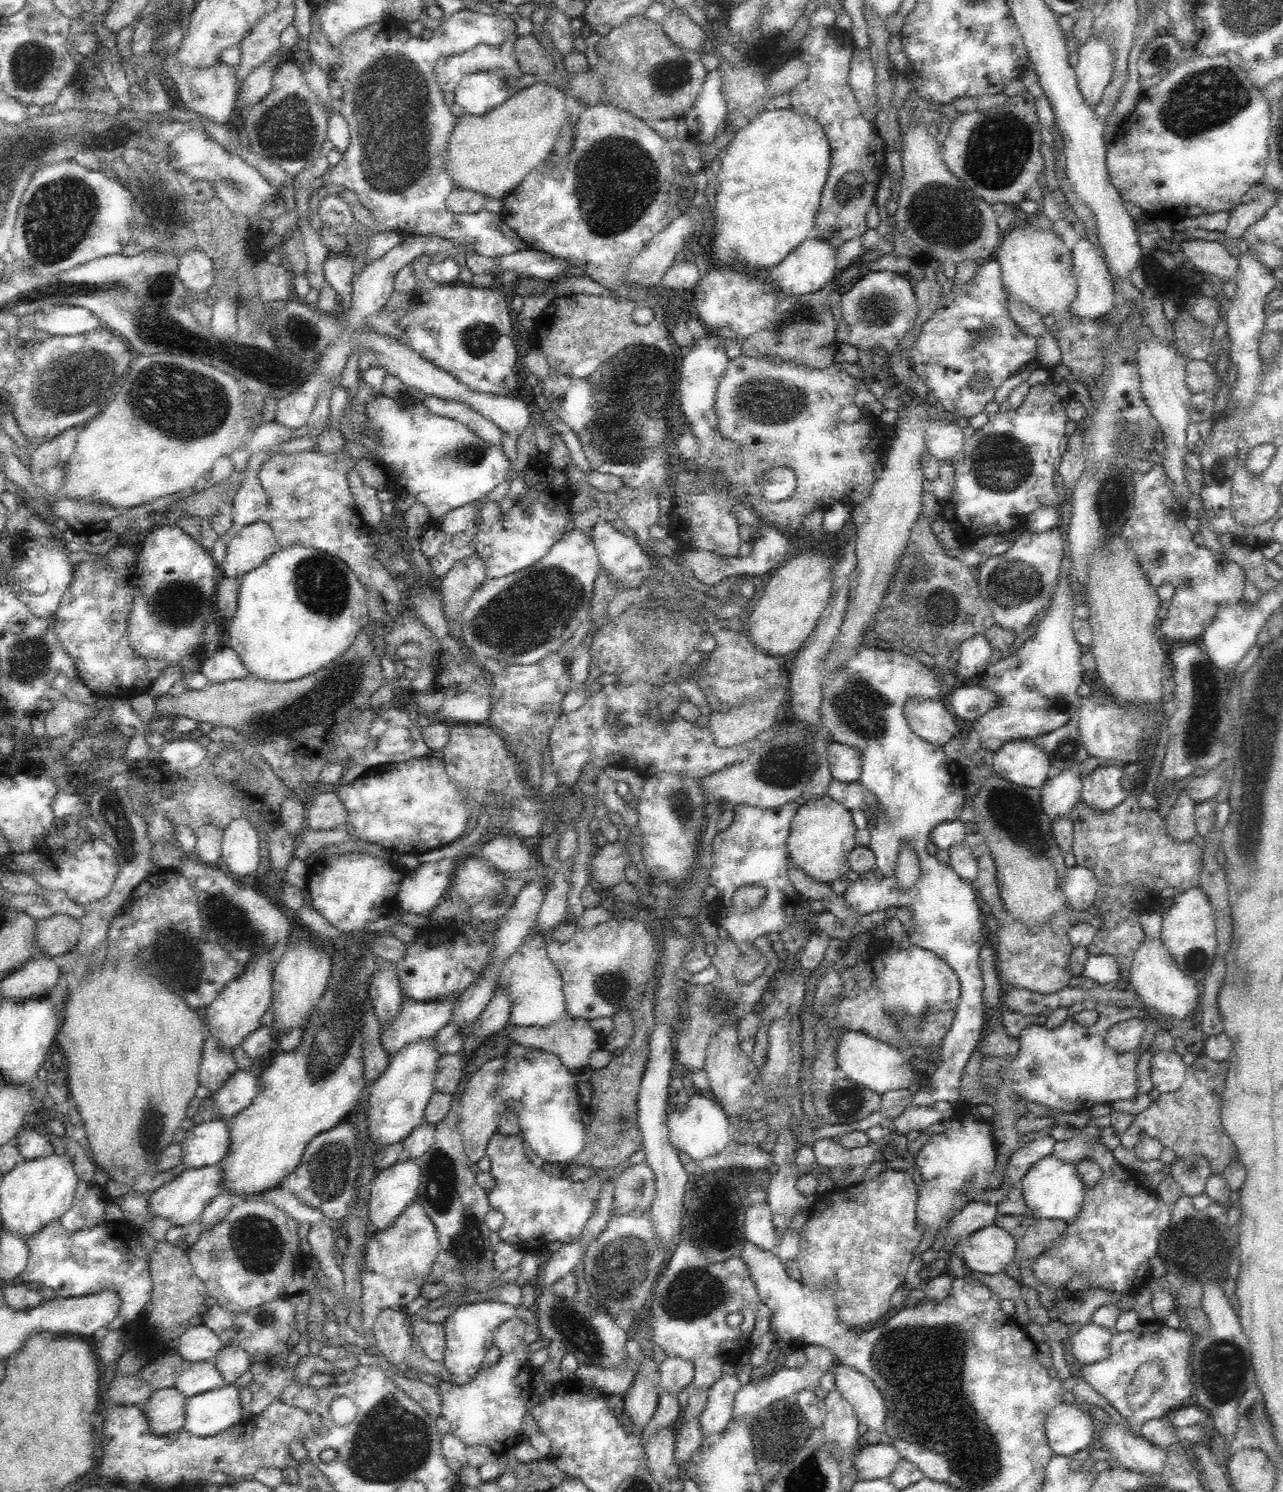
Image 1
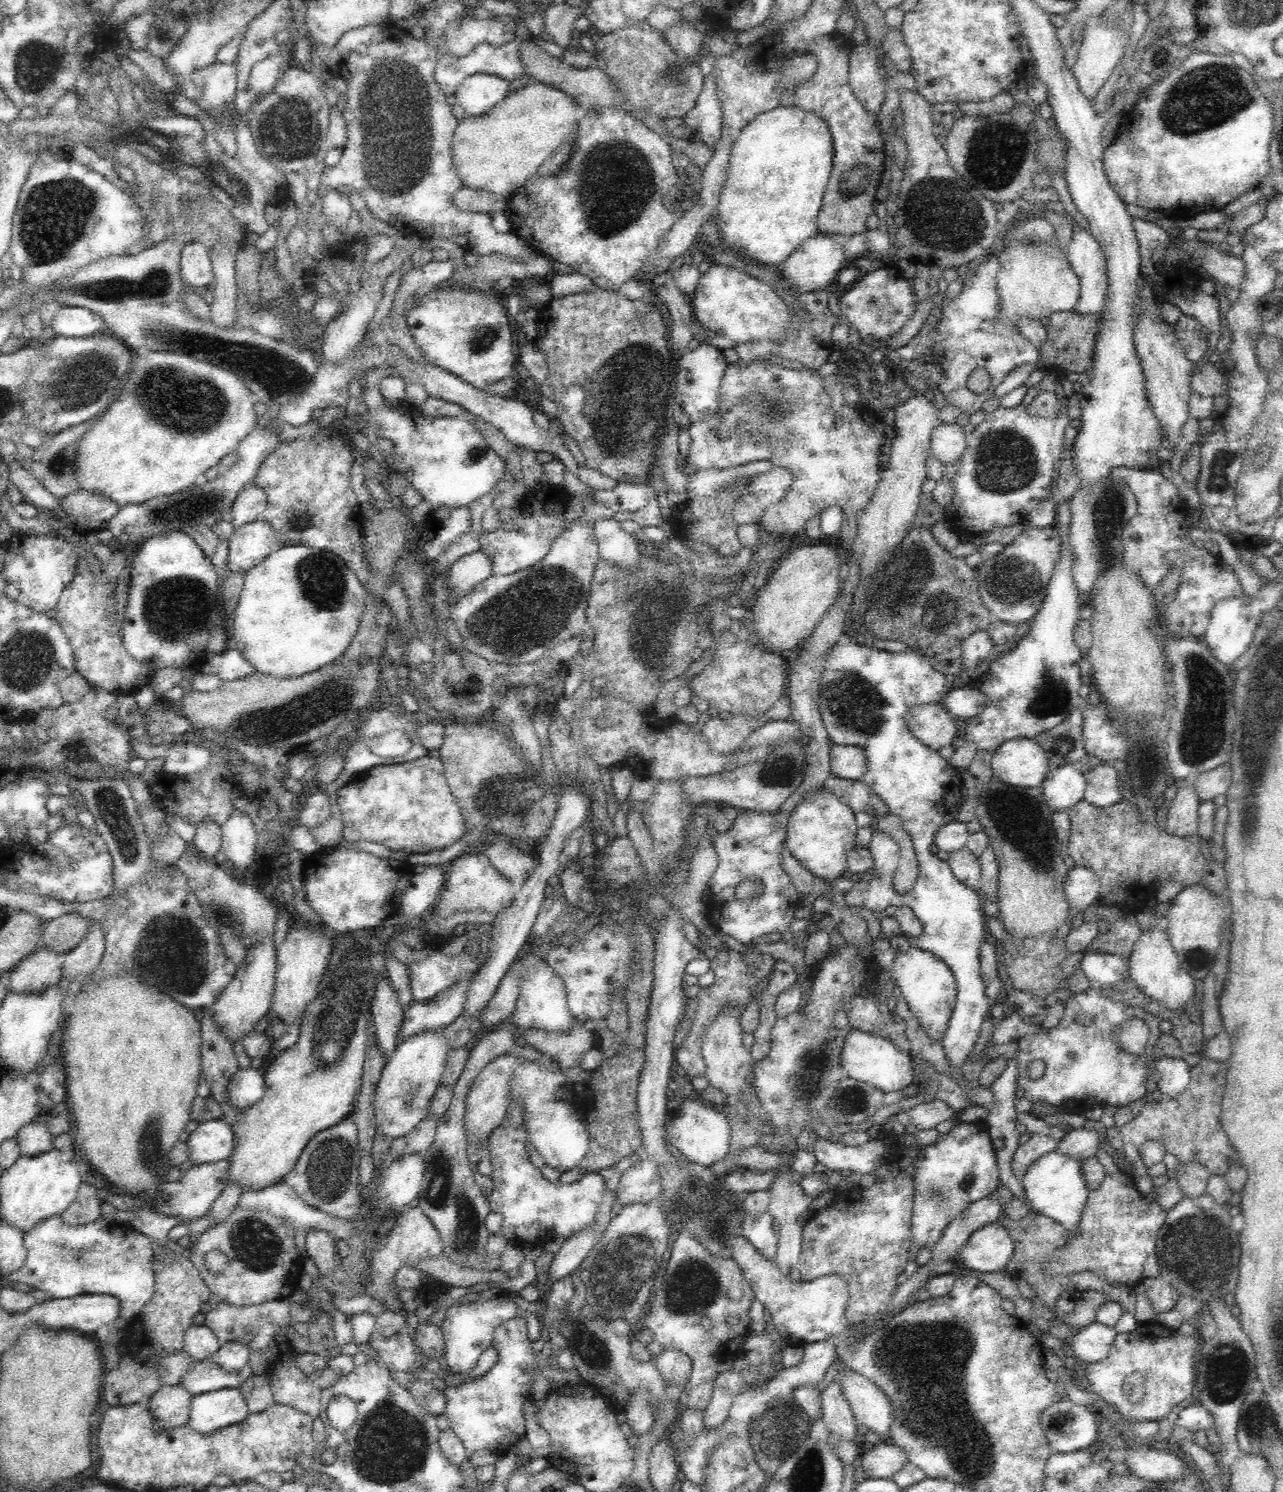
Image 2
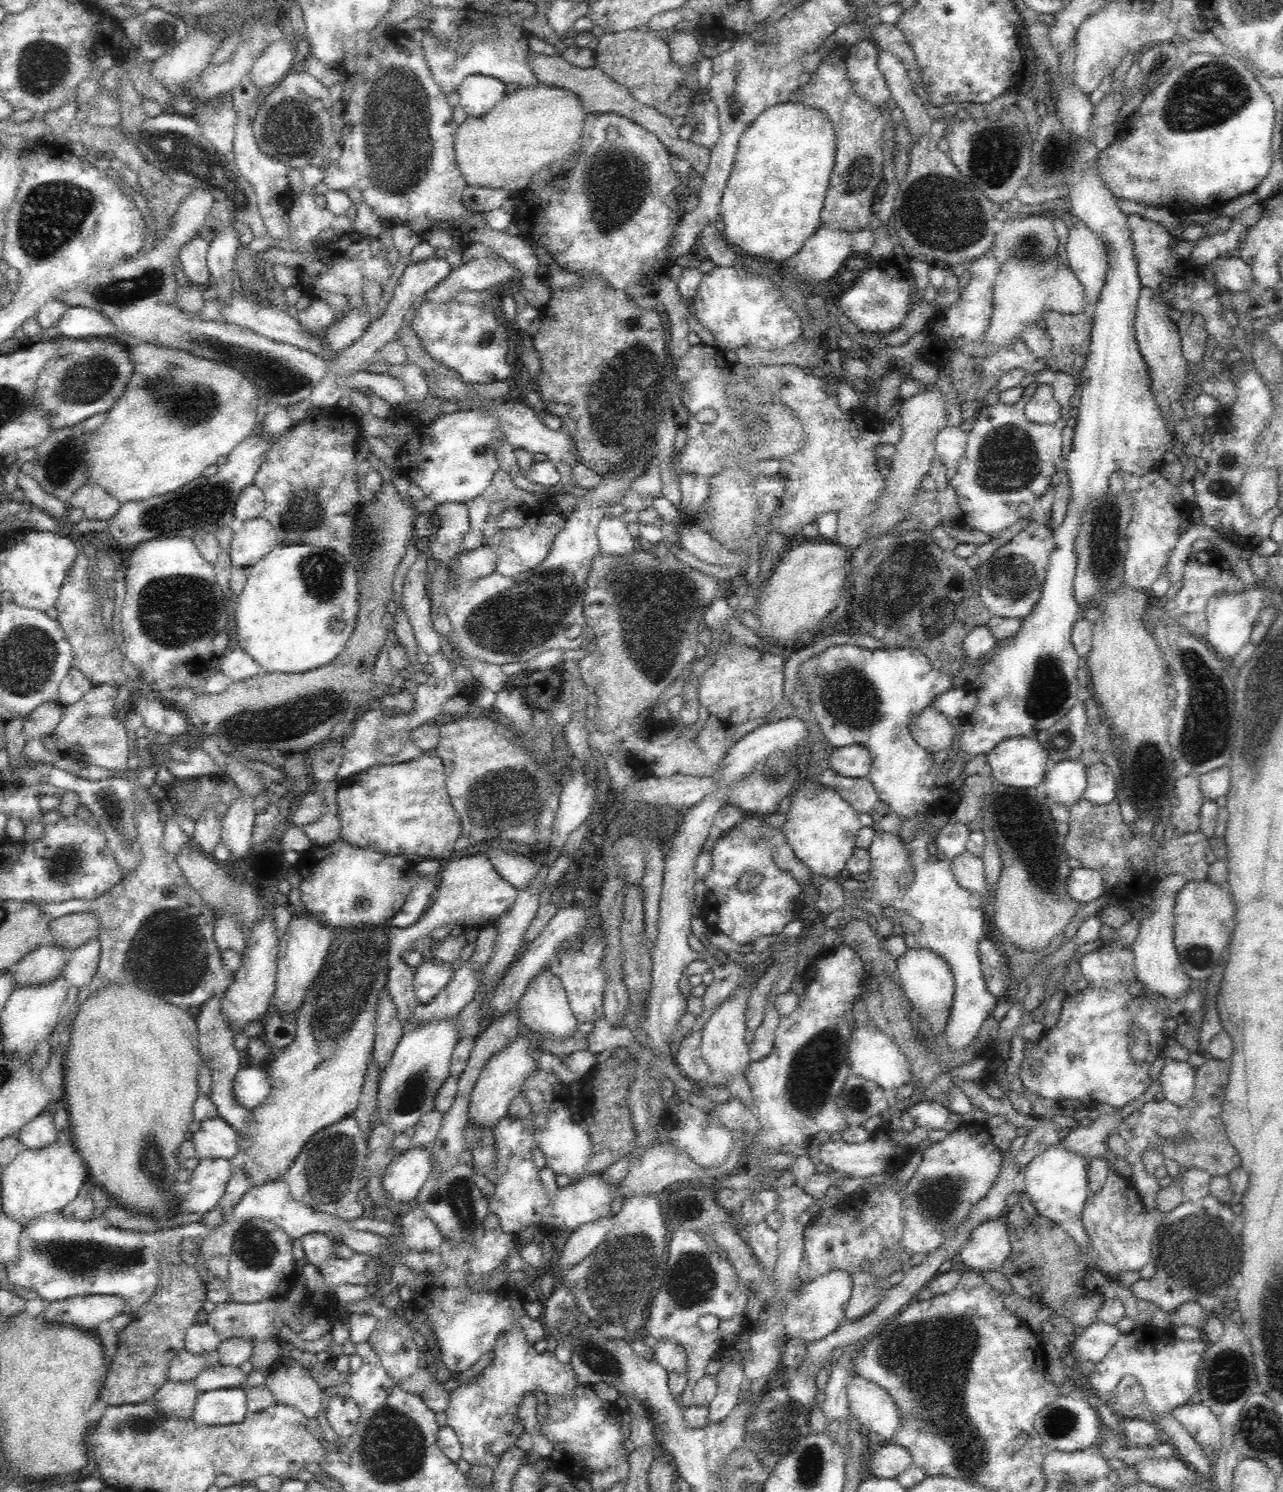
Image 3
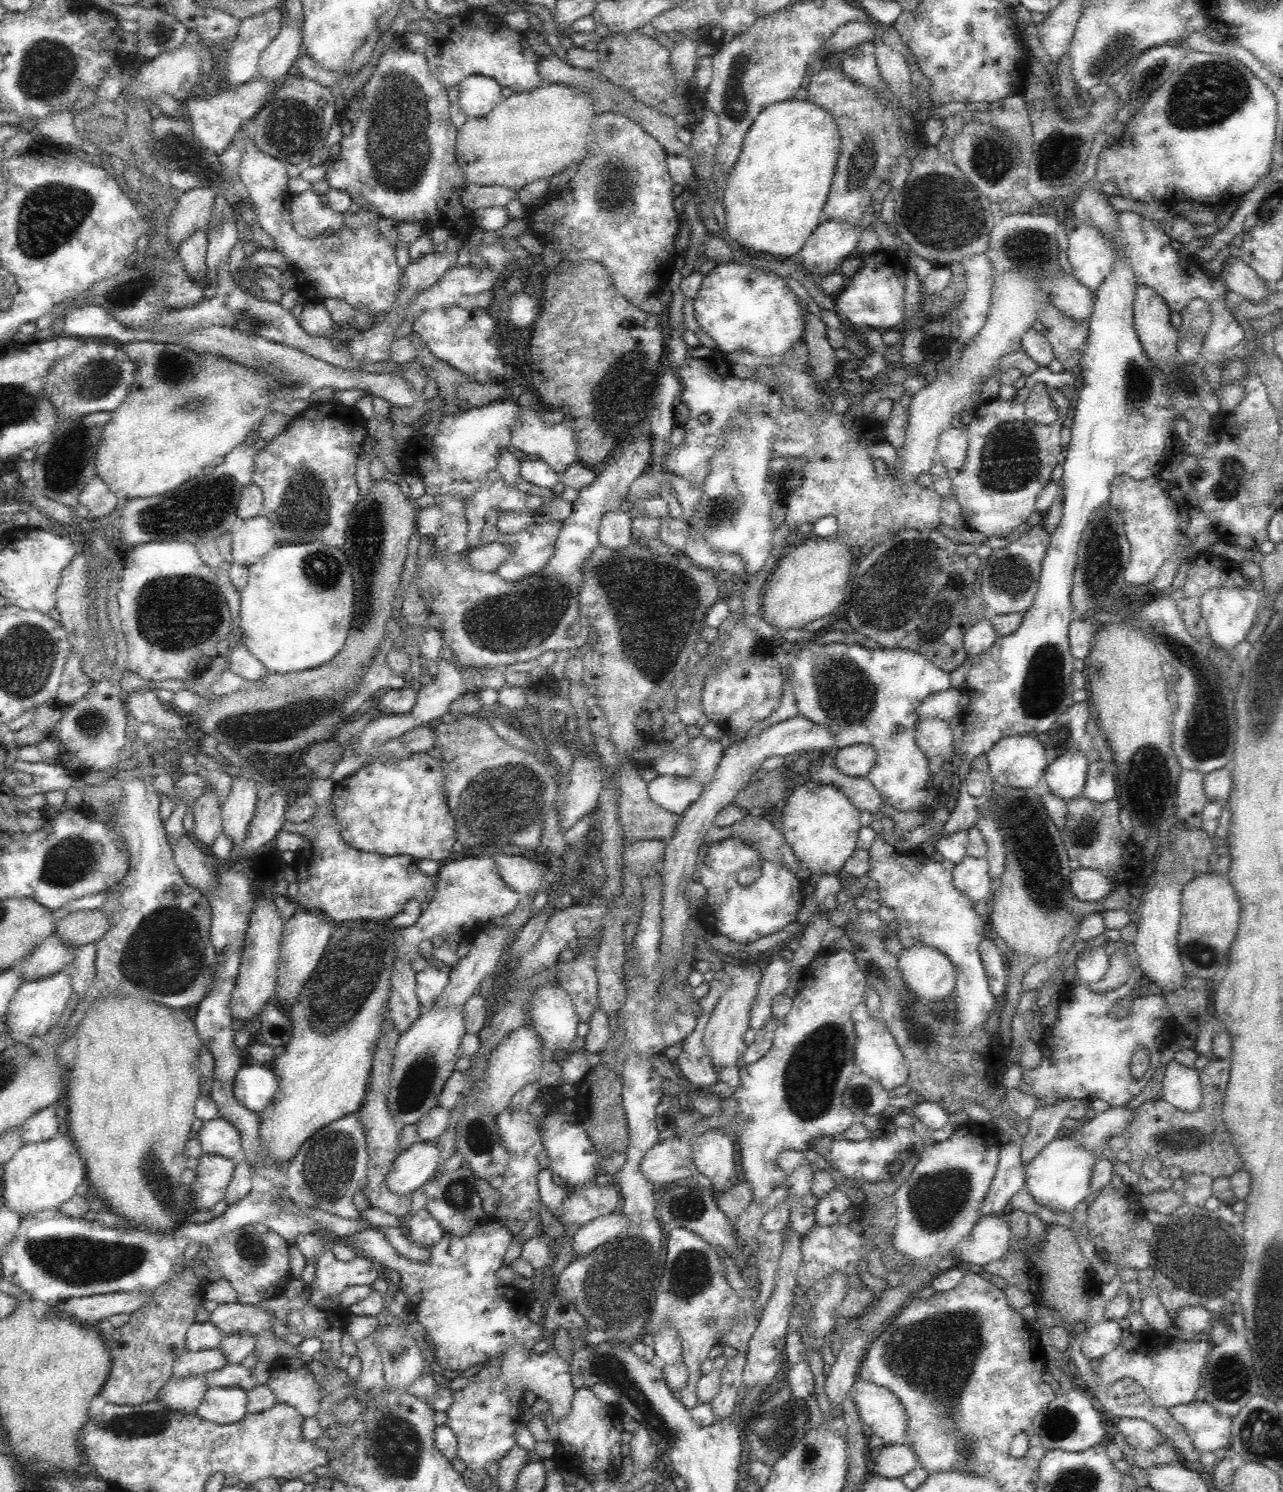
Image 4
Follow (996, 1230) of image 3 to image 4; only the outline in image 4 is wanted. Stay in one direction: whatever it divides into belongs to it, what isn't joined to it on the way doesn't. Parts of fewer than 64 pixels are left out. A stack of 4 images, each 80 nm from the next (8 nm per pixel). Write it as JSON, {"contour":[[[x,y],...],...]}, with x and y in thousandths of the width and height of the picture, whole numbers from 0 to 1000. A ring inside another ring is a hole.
{"contour":[[[767,815],[756,827],[745,835],[745,842],[751,846],[769,849],[786,839],[788,824],[784,816]]]}

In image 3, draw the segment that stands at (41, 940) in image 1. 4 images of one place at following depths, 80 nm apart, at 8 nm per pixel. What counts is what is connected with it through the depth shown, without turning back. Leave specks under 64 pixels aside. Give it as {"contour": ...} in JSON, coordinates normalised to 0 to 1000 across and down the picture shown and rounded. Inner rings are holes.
{"contour":[[[69,611],[39,616],[37,621],[42,629],[41,633],[54,639],[75,627],[78,617],[72,611]]]}

